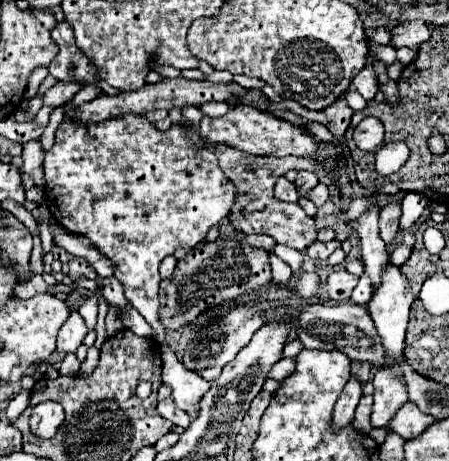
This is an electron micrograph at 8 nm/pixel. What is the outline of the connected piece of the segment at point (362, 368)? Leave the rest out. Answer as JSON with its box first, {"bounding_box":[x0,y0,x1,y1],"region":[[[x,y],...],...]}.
{"bounding_box":[353,362,373,382],"region":[[[353,362],[353,374],[357,374],[363,382],[371,378],[371,370],[373,370],[371,362]]]}

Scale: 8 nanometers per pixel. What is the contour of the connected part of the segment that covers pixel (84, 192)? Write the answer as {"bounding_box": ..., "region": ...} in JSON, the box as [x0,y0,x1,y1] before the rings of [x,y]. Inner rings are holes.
{"bounding_box":[45,106,235,342],"region":[[[73,106],[65,108],[65,118],[55,132],[55,144],[45,154],[45,204],[53,218],[73,234],[87,236],[93,246],[115,266],[115,278],[123,284],[129,304],[155,328],[157,340],[163,342],[165,328],[159,322],[159,262],[173,254],[175,248],[193,248],[205,240],[207,230],[219,224],[231,210],[235,188],[225,180],[213,150],[193,150],[179,126],[161,132],[143,116],[127,114],[99,124],[71,124]]]}

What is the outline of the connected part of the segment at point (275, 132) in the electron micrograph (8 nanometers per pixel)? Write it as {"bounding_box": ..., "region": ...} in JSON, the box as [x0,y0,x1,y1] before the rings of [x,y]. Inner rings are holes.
{"bounding_box":[201,106,317,156],"region":[[[235,106],[221,118],[203,118],[201,120],[201,136],[209,144],[231,144],[231,148],[239,148],[251,154],[269,154],[269,156],[313,156],[317,144],[311,136],[301,132],[297,126],[287,120],[275,118],[273,114],[261,112],[253,106]]]}

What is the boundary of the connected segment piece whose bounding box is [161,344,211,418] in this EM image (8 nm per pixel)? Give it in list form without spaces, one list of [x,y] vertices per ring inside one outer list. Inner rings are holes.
[[[161,344],[161,362],[163,362],[163,384],[171,388],[171,398],[177,408],[185,410],[191,418],[197,416],[199,400],[209,390],[211,382],[203,380],[199,374],[187,370],[171,350],[171,346]]]

